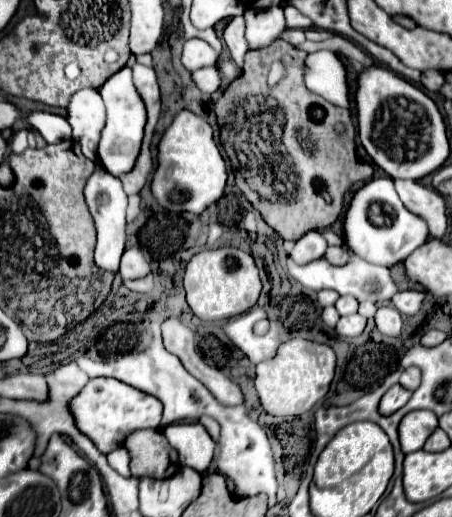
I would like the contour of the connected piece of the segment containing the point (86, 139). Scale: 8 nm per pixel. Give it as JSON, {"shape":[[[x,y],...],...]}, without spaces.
{"shape":[[[97,89],[77,91],[67,107],[67,121],[73,127],[73,139],[81,141],[81,151],[87,159],[97,159],[99,133],[105,127],[105,105]]]}

